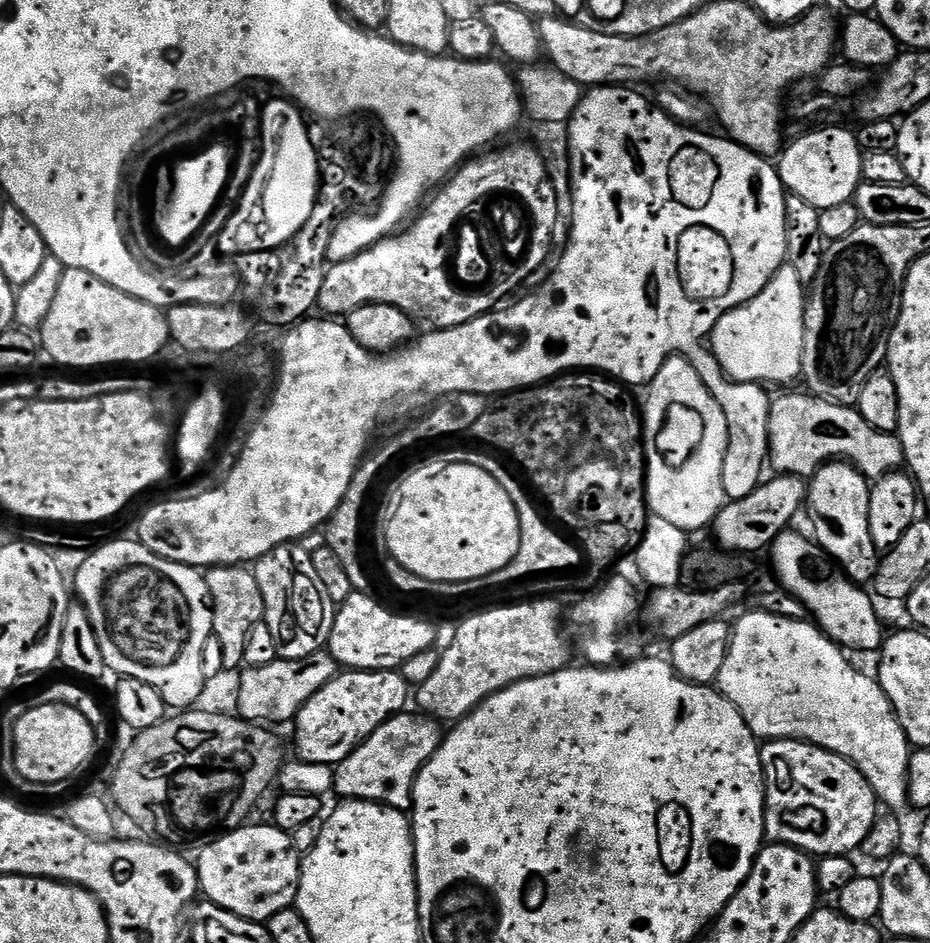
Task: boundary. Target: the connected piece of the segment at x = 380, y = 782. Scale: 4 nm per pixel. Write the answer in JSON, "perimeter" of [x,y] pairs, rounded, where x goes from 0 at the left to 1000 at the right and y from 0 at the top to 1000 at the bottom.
{"perimeter":[[[435,753],[429,759],[422,759],[402,778],[375,800],[366,810],[360,811],[357,821],[357,835],[360,843],[370,848],[392,848],[413,853],[429,861],[443,860],[443,835],[447,823],[462,808],[471,795],[475,784],[475,772],[463,759]]]}

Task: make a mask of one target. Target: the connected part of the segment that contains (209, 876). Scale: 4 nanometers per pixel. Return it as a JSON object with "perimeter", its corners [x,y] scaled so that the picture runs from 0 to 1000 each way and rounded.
{"perimeter":[[[267,874],[261,878],[253,878],[251,882],[240,883],[224,895],[215,903],[215,909],[210,909],[209,915],[211,917],[211,929],[215,933],[215,946],[220,950],[223,958],[232,959],[239,965],[243,965],[247,969],[252,969],[261,976],[271,976],[274,980],[284,980],[290,973],[295,973],[295,969],[299,969],[303,965],[315,962],[318,957],[318,949],[320,948],[320,940],[323,938],[323,917],[325,915],[324,905],[318,902],[318,897],[314,893],[313,885],[303,879],[297,878],[292,874]]]}

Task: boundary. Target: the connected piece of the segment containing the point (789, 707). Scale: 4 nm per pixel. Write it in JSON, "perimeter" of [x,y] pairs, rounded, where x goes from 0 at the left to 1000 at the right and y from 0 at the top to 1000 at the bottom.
{"perimeter":[[[808,647],[796,659],[790,659],[787,668],[787,680],[783,686],[781,694],[781,702],[776,702],[776,710],[774,712],[774,720],[772,722],[772,733],[783,741],[783,743],[791,750],[798,757],[798,761],[802,766],[802,770],[806,770],[809,777],[818,786],[827,785],[867,785],[870,789],[878,789],[882,793],[892,795],[902,802],[909,802],[915,810],[923,815],[930,825],[935,829],[935,834],[942,839],[943,849],[947,854],[951,853],[952,858],[966,859],[961,857],[977,856],[978,853],[978,811],[981,808],[982,794],[976,787],[976,779],[970,774],[968,762],[963,759],[962,753],[959,751],[957,740],[953,740],[953,736],[948,732],[945,720],[941,716],[932,717],[929,713],[924,713],[914,701],[911,700],[909,688],[903,686],[882,668],[876,661],[869,657],[851,657],[849,655],[841,655],[833,653],[827,649],[816,647]]]}

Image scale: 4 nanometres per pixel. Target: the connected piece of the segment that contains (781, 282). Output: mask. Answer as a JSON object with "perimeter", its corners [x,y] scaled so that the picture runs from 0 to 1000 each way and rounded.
{"perimeter":[[[848,282],[841,283],[837,286],[837,291],[832,291],[832,295],[828,295],[828,299],[824,303],[824,308],[819,308],[819,312],[815,312],[806,320],[802,320],[798,324],[794,324],[789,329],[785,329],[781,333],[776,333],[776,337],[772,337],[772,346],[768,346],[763,357],[763,368],[770,378],[775,390],[782,402],[794,406],[813,406],[822,409],[828,407],[847,407],[851,403],[859,404],[862,399],[862,380],[865,379],[865,323],[867,321],[867,302],[855,291],[855,286]]]}

